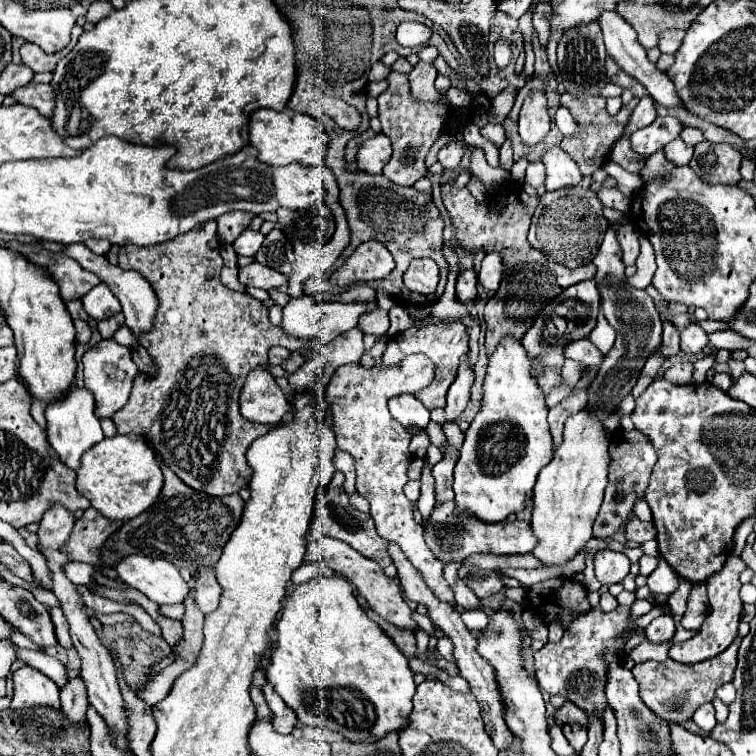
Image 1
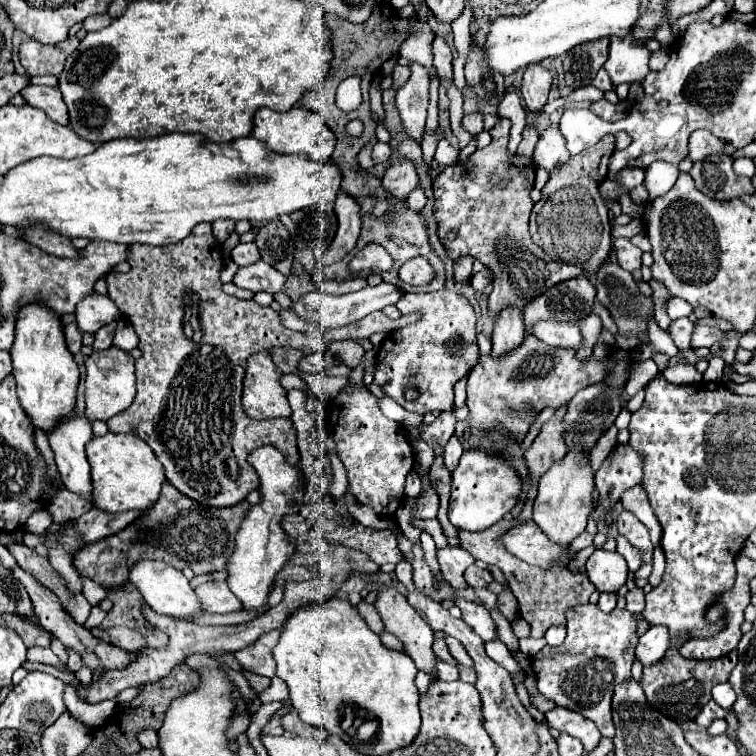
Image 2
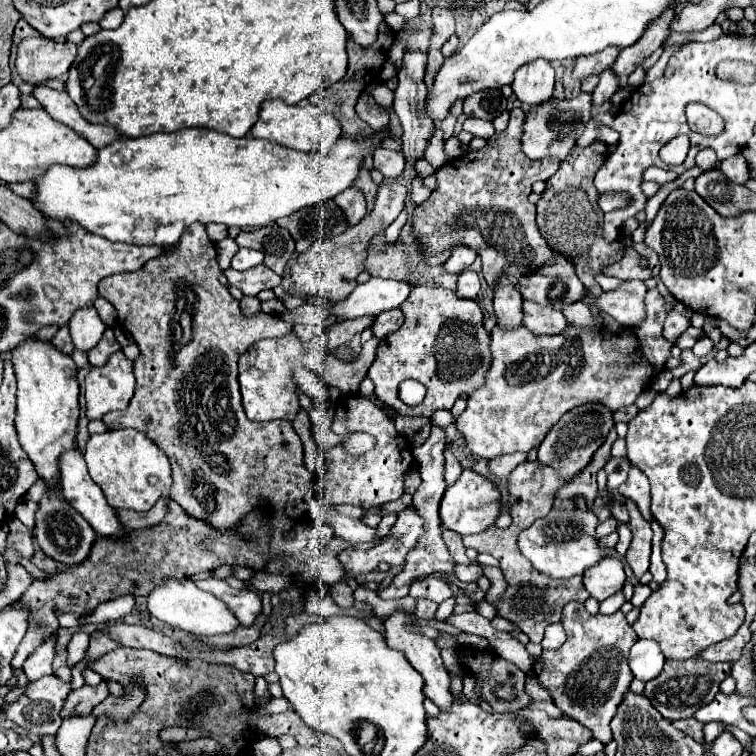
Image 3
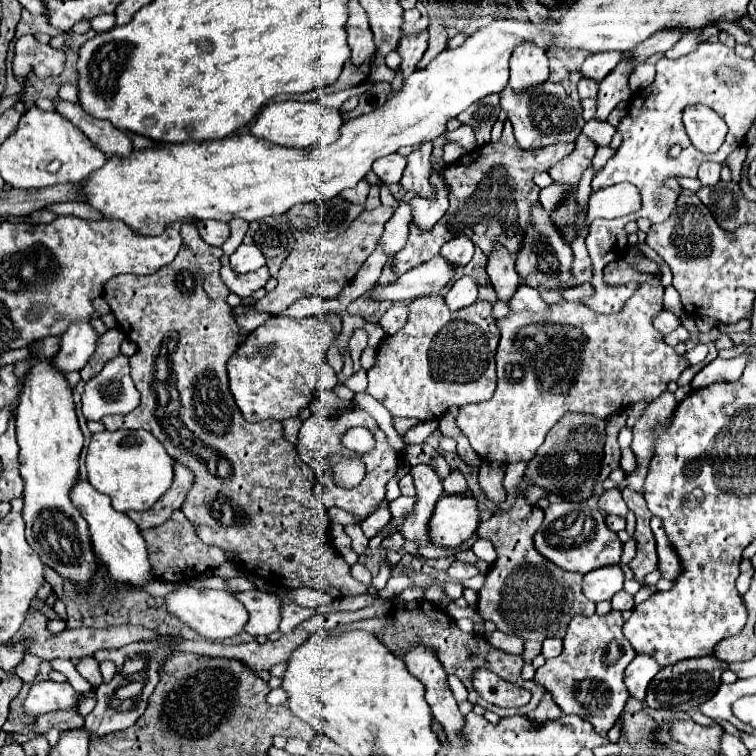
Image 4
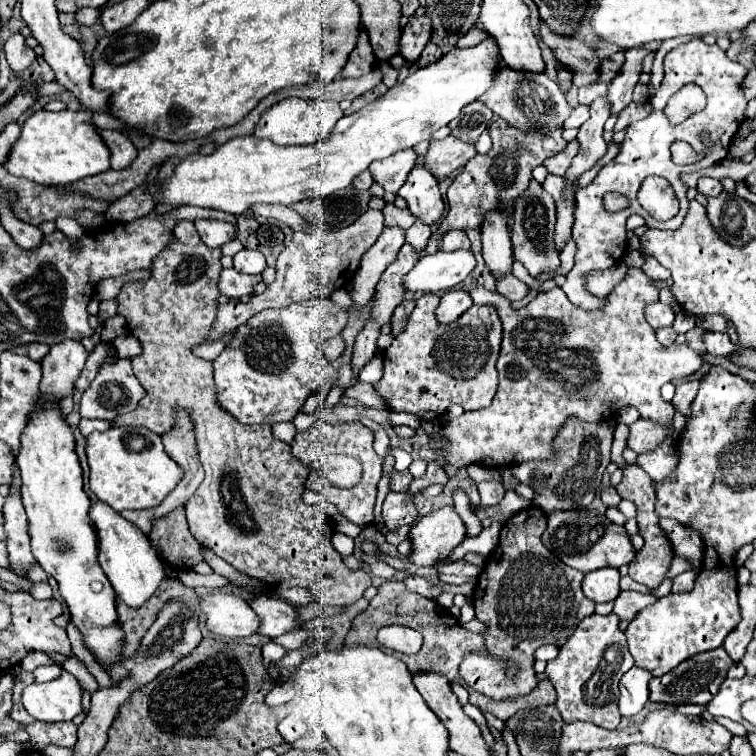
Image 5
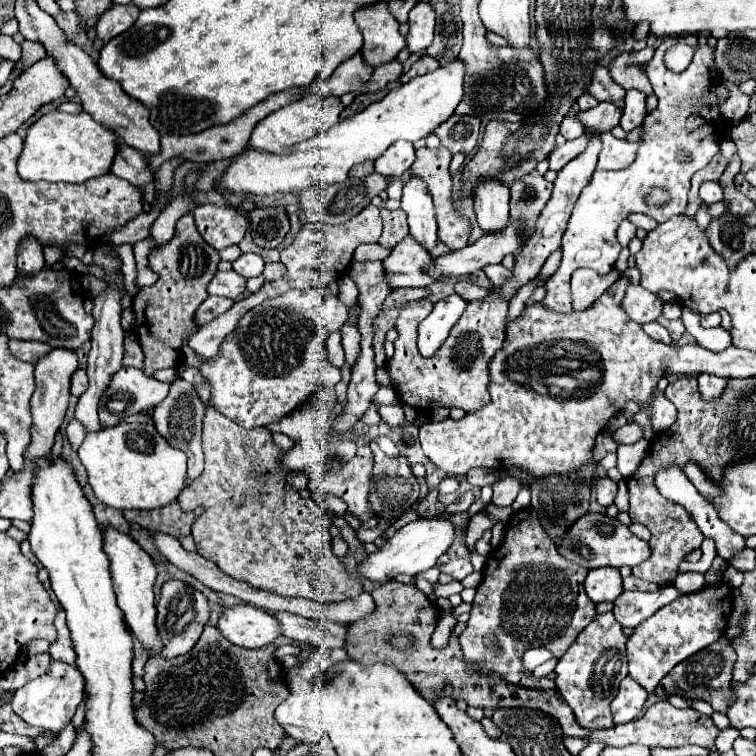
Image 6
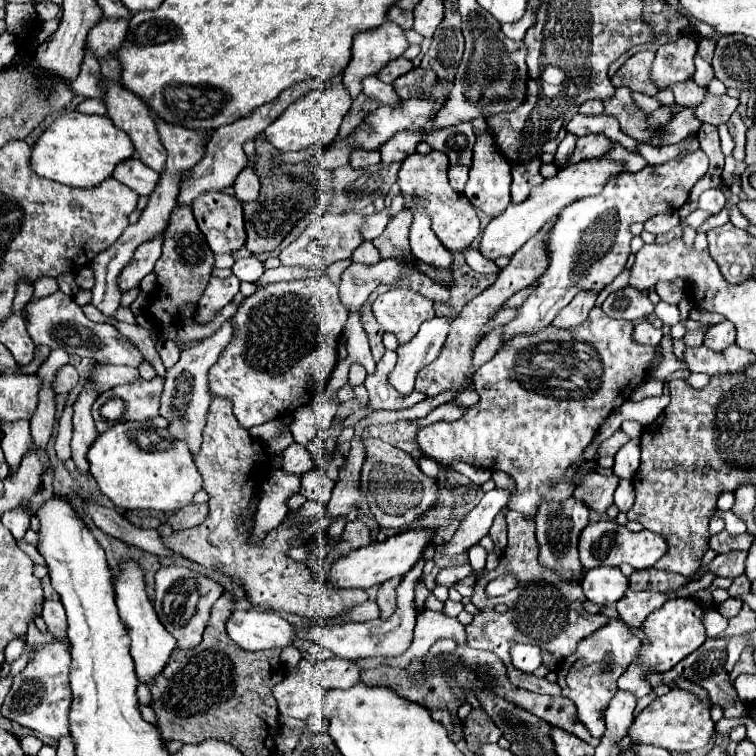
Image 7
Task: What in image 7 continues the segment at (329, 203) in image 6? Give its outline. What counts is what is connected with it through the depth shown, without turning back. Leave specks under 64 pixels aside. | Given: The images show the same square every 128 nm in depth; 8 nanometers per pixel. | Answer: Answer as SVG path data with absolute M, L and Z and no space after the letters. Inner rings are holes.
M398 164L392 166L370 166L354 170L350 166L334 172L334 194L328 212L344 214L352 210L362 210L376 200L378 194L388 194L390 186L396 182Z

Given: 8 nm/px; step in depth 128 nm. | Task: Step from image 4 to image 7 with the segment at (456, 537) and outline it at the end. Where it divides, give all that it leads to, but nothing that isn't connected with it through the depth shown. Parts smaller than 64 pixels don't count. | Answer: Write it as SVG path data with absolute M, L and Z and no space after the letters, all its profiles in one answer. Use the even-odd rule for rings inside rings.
M410 528L398 532L394 536L388 536L384 542L374 542L370 546L352 550L346 558L338 558L332 564L328 578L322 578L322 582L334 584L336 588L372 588L376 584L390 580L392 576L404 576L406 572L410 572L412 566L416 566L422 560L424 548L428 544L434 544L434 532L430 528Z

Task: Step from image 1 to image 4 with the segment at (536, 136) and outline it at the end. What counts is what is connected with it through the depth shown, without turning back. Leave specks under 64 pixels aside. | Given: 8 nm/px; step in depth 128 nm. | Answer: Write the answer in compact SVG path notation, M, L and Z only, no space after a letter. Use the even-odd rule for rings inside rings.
M534 44L516 46L510 60L510 88L514 92L524 92L536 84L544 84L550 76L548 58L542 48Z

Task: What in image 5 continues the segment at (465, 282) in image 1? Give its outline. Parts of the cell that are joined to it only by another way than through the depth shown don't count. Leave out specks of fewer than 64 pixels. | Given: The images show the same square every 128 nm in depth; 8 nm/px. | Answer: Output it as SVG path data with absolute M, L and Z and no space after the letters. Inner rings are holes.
M448 232L442 238L442 246L444 252L454 252L454 250L470 250L470 240L466 236L466 232Z

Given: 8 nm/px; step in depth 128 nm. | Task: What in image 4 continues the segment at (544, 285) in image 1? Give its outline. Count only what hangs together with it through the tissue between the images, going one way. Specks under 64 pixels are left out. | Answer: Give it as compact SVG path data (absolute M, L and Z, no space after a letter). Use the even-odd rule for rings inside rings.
M504 120L504 132L498 142L474 148L444 170L444 180L450 186L450 208L428 232L420 232L420 228L410 222L408 240L404 248L394 256L394 270L398 274L404 274L410 268L416 268L416 264L424 264L436 258L440 248L456 236L468 236L474 246L484 252L484 256L490 256L496 246L504 246L516 258L524 242L526 226L532 220L530 210L532 206L540 204L540 188L532 182L534 174L548 172L572 150L574 144L556 144L530 152L522 150L520 146L516 146L516 140L512 136L512 122Z

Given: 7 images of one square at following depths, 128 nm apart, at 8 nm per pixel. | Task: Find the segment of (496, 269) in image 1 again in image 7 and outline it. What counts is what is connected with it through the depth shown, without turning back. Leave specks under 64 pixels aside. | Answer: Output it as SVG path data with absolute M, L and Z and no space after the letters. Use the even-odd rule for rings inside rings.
M434 316L426 320L418 334L404 346L398 346L398 364L390 372L390 384L400 394L410 394L414 390L414 378L420 368L436 360L440 356L440 348L448 338L448 328L452 318L450 316Z

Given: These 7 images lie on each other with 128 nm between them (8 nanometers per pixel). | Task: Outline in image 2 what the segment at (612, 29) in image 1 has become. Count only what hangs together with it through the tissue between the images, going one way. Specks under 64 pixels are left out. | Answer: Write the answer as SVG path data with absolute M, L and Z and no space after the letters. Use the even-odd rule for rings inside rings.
M628 34L624 40L610 40L610 52L604 68L608 70L614 86L622 82L640 84L652 72L648 60L650 50L644 44L638 44L632 34Z

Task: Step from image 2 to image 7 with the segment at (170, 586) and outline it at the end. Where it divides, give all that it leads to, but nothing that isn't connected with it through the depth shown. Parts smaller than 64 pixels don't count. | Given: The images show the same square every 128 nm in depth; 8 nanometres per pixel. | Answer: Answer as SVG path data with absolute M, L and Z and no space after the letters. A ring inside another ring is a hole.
M236 610L226 622L228 636L244 650L286 648L296 638L296 630L284 618L262 610Z

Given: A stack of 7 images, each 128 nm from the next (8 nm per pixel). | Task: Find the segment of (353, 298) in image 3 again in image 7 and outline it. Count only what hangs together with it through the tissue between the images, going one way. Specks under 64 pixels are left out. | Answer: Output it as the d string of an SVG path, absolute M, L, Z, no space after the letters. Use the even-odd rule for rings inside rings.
M592 158L592 160L582 160L578 164L572 164L564 170L558 170L558 174L554 178L544 180L544 184L540 188L534 188L532 194L528 196L528 200L524 200L522 204L510 204L500 216L496 216L482 232L482 238L478 242L478 250L480 254L484 254L488 260L496 260L502 256L514 256L514 252L530 238L534 236L550 218L554 218L564 206L568 206L570 202L576 202L580 198L598 194L604 186L604 182L608 180L608 176L622 172L622 162L616 160L608 160L608 158Z

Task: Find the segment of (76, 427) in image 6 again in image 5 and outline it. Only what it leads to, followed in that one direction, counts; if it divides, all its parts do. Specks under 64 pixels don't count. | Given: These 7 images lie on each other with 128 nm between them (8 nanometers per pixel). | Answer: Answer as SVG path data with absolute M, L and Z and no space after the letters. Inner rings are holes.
M86 418L80 420L80 430L84 436L88 436L94 430L108 430L108 428L110 428L110 422L106 420L86 420Z

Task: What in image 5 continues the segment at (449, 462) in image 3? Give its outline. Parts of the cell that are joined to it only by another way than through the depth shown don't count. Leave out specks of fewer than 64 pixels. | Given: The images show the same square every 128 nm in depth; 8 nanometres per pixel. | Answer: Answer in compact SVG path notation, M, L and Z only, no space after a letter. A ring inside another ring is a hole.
M456 488L452 492L452 498L454 498L454 508L456 512L460 514L460 518L464 520L464 524L468 526L466 532L468 536L478 536L482 532L482 526L480 526L480 520L476 518L476 514L472 512L472 506L470 506L470 498L466 496L466 492L462 488Z

